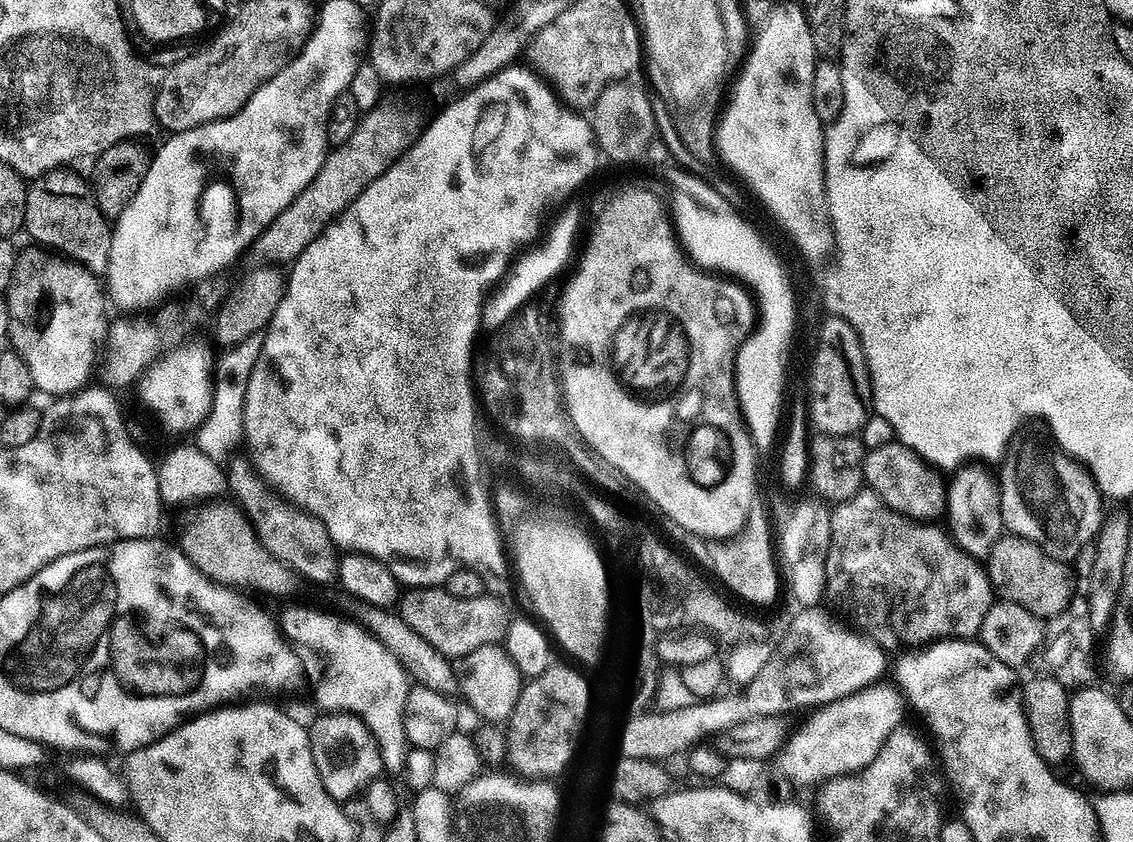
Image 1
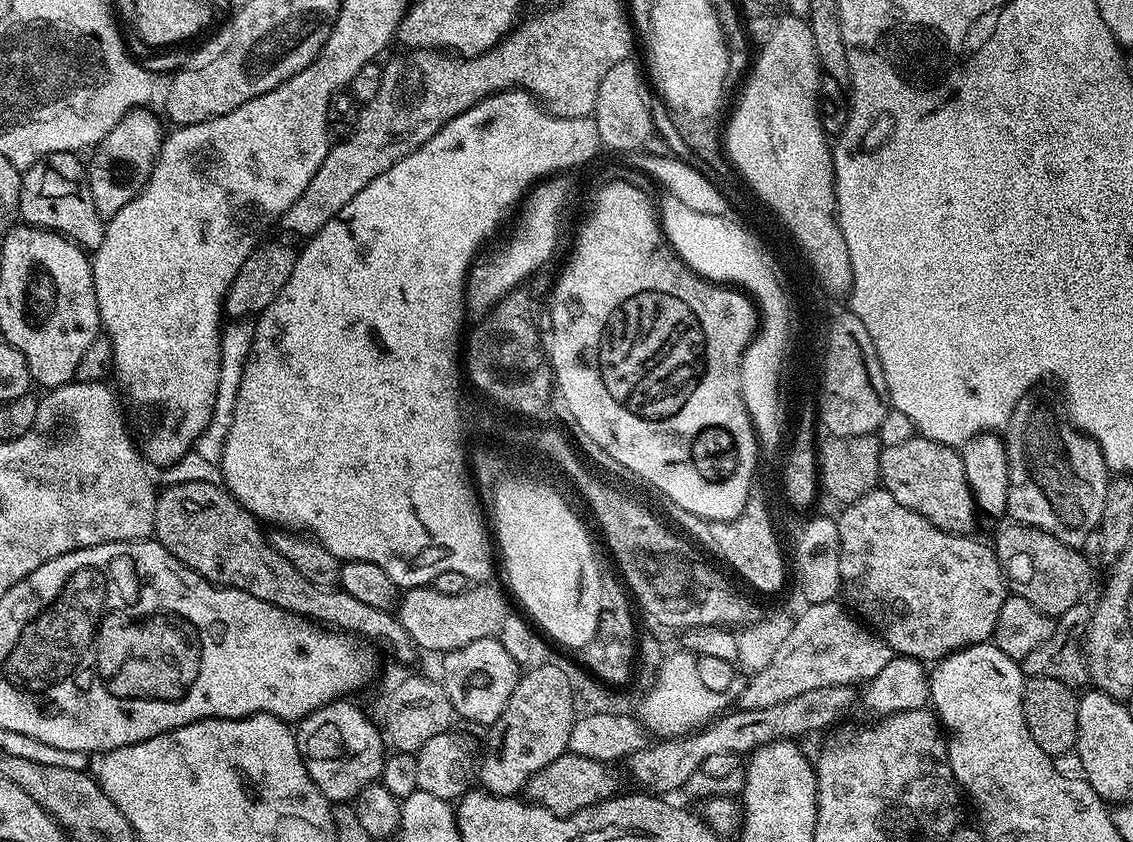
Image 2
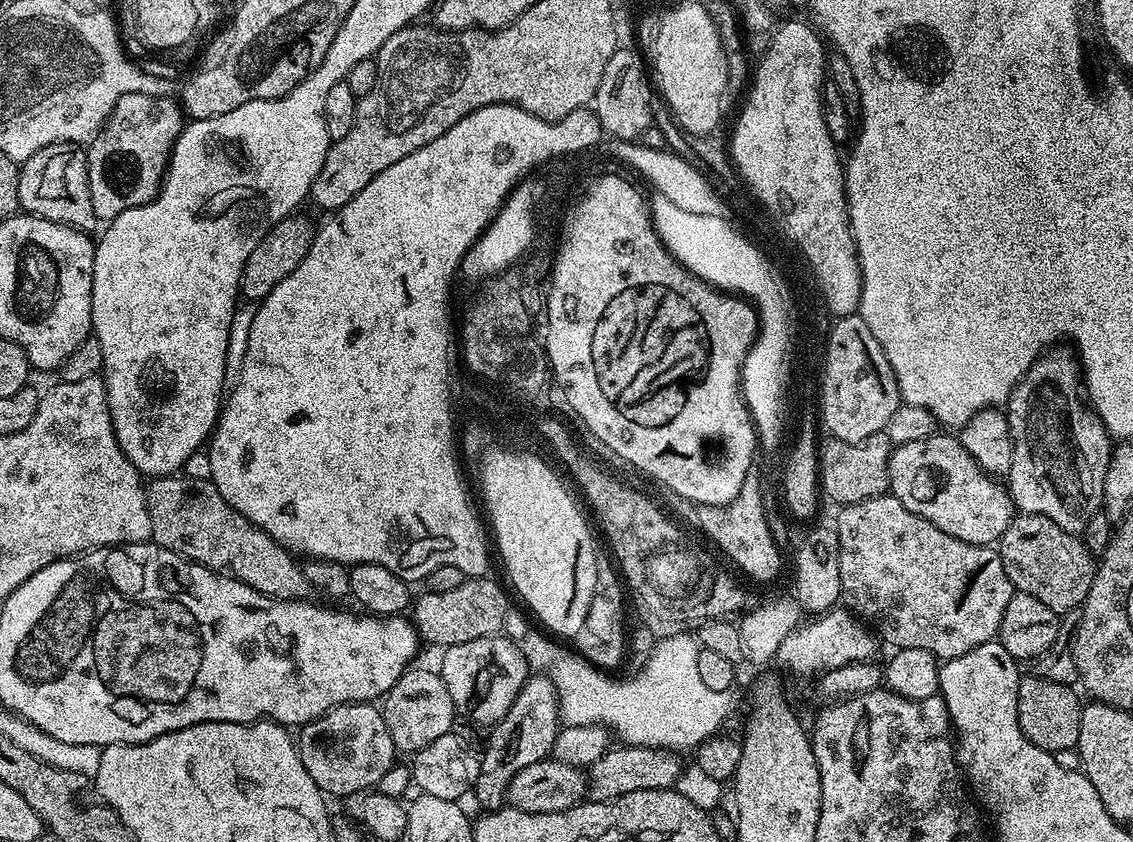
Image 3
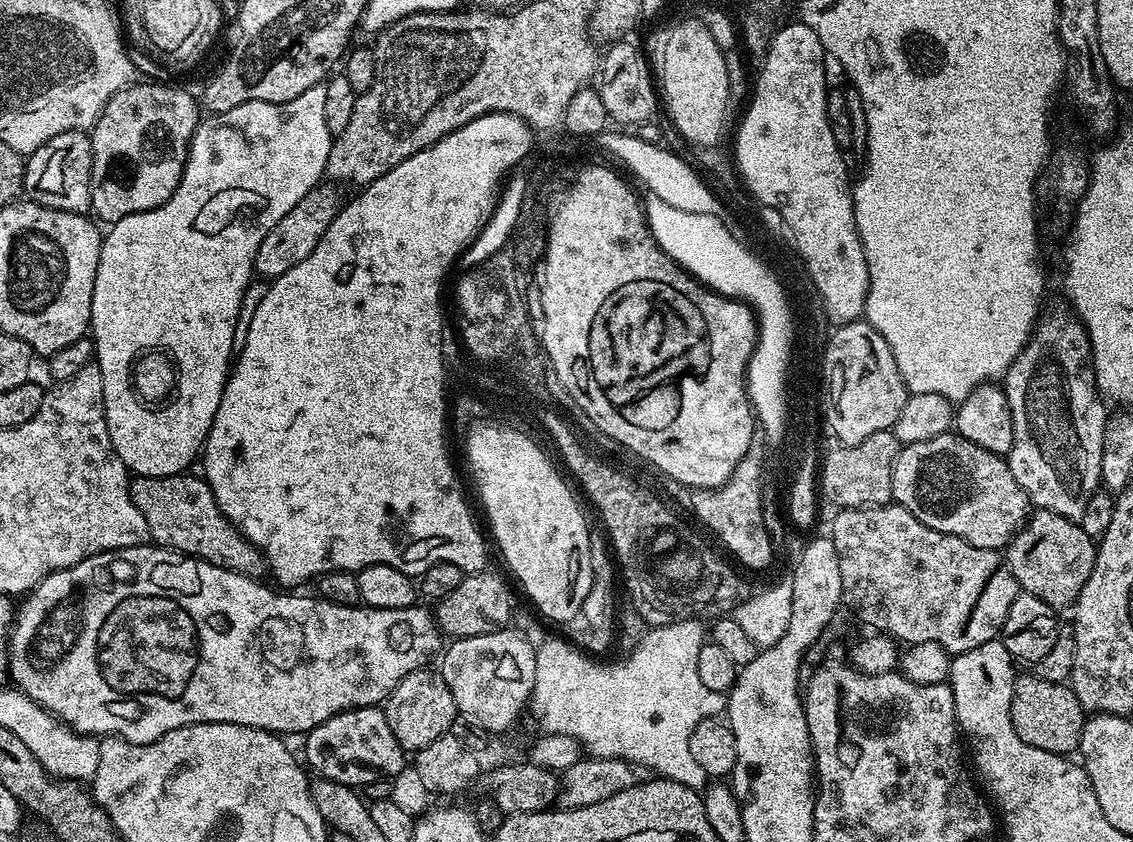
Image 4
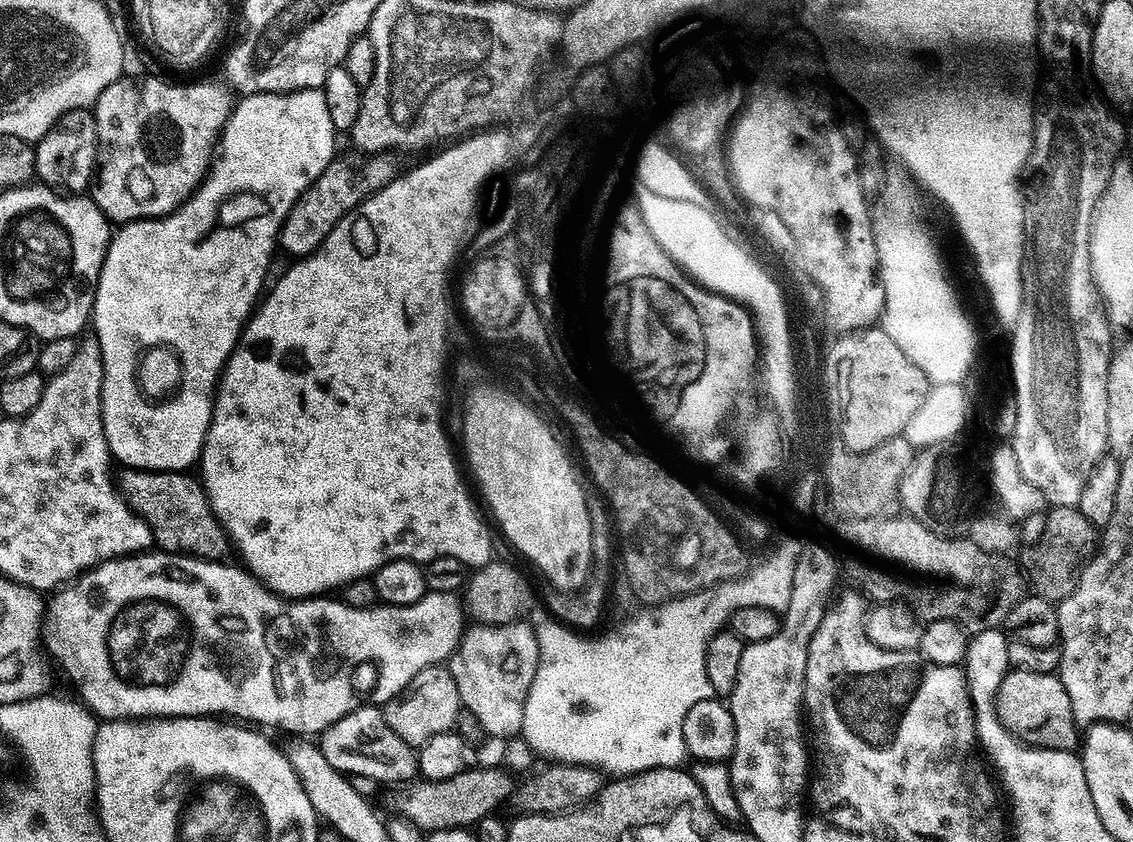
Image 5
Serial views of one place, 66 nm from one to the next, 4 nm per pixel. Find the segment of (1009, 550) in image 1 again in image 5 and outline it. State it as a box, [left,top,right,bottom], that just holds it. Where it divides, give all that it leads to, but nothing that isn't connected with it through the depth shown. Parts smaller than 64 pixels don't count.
[1018,507,1098,602]

